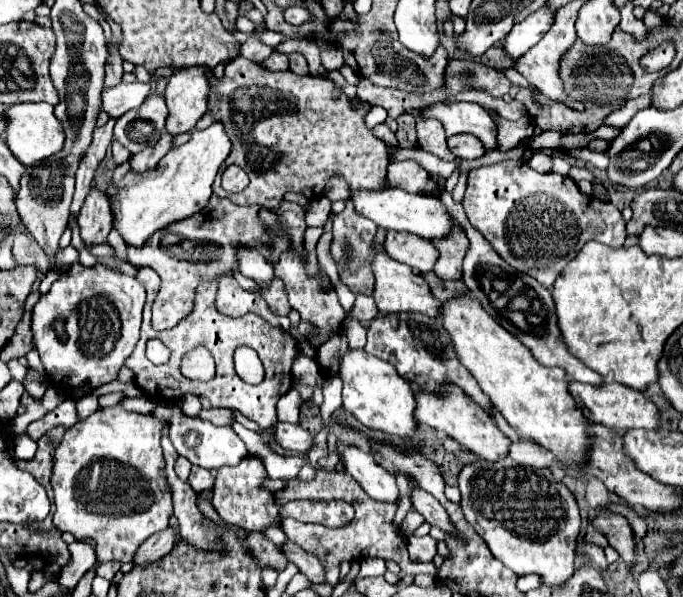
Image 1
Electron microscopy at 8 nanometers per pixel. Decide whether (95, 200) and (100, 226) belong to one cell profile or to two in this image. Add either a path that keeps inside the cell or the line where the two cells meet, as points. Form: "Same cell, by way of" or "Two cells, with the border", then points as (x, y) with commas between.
Same cell, by way of (96, 212)

